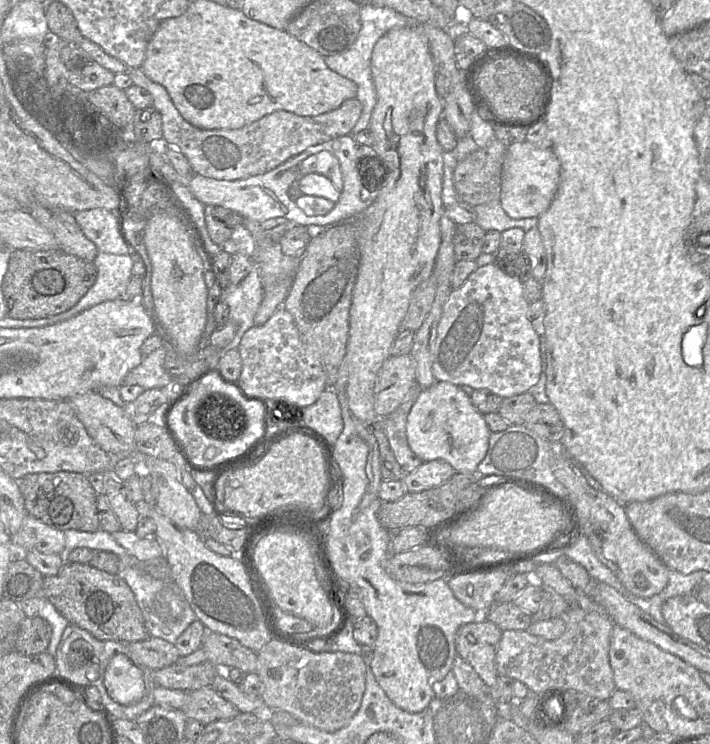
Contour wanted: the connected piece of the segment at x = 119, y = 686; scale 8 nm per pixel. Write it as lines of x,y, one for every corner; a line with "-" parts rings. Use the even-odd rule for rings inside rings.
116,654
110,659
104,672
103,681
108,694
108,699
113,702
123,703
123,708
134,708
138,705
146,690
144,674
137,665
141,664
134,663
125,654

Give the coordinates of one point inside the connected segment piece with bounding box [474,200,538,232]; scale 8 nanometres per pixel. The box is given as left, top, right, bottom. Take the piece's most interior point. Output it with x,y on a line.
491,216

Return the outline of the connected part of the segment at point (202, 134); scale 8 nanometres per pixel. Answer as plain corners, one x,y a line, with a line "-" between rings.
141,67
129,69
128,73
134,85
146,89
152,95
152,107
161,114
164,143
167,146
175,146
180,150
187,158
195,174
216,180
233,181
264,174
273,170
289,158
302,153
310,146
321,144
340,136
349,135
362,111
362,105
358,99
352,98
343,102
338,108
318,116
298,116
288,111
278,110
240,129
207,130
195,127
186,121
175,107
166,88
148,78
143,73

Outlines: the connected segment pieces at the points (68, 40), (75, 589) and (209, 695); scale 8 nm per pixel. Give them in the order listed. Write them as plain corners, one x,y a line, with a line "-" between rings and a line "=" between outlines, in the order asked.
54,1
46,4
45,16
49,31
56,34
65,44
78,45
84,38
73,14
63,3
=
68,561
57,575
44,577
40,595
47,598
70,624
86,630
97,640
133,643
149,637
135,596
118,575
89,564
=
202,687
186,693
181,709
188,720
198,720
207,725
219,719
231,719
239,711
211,687

